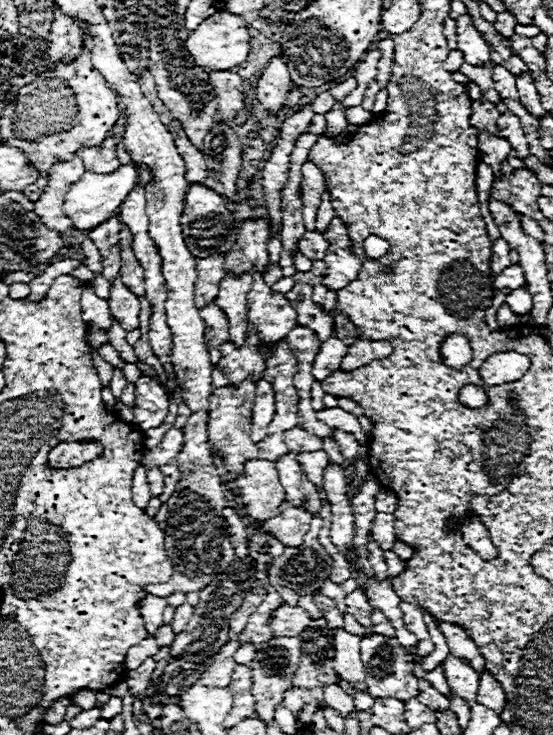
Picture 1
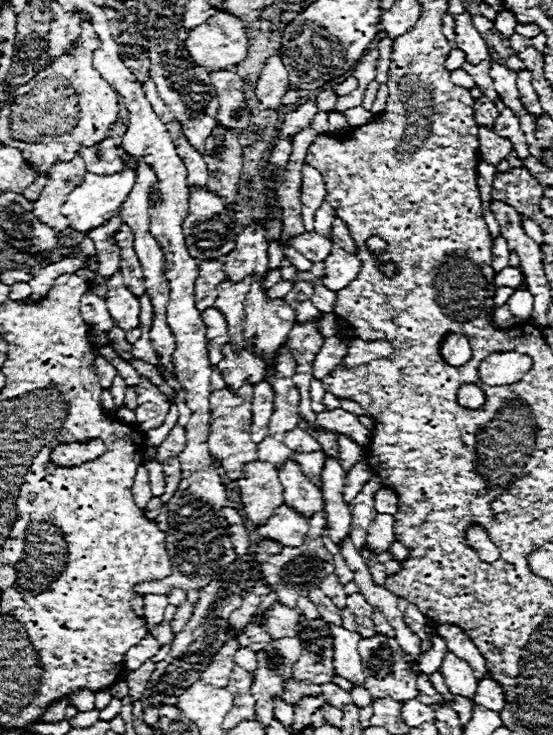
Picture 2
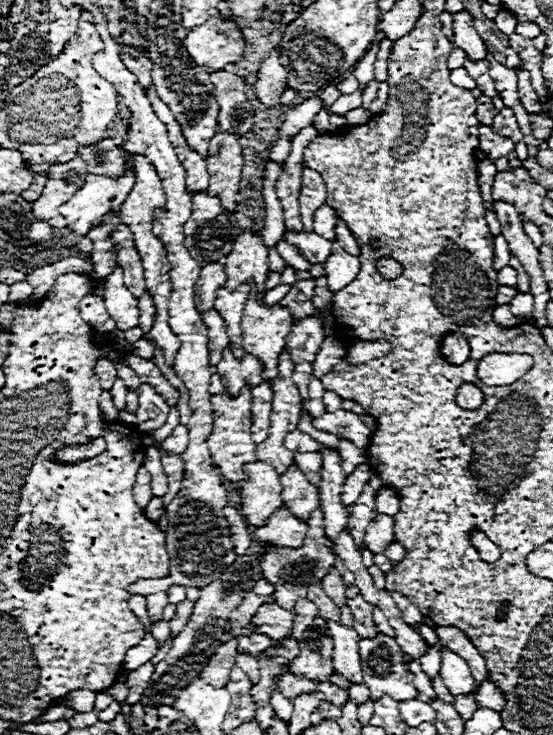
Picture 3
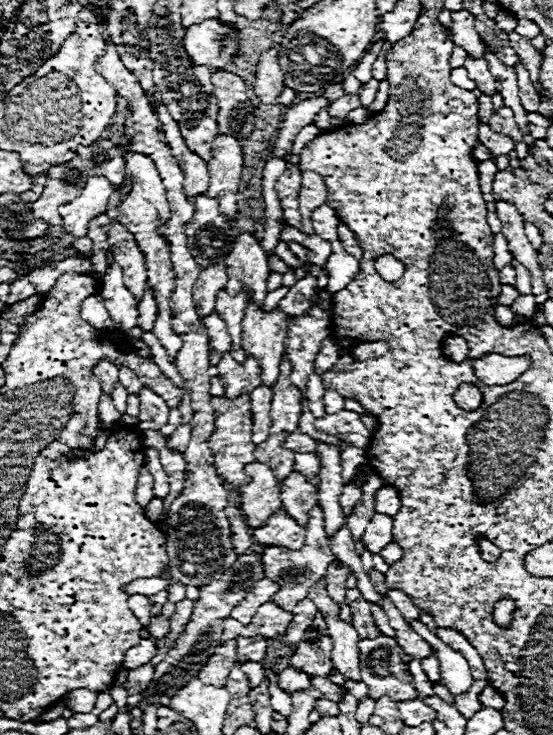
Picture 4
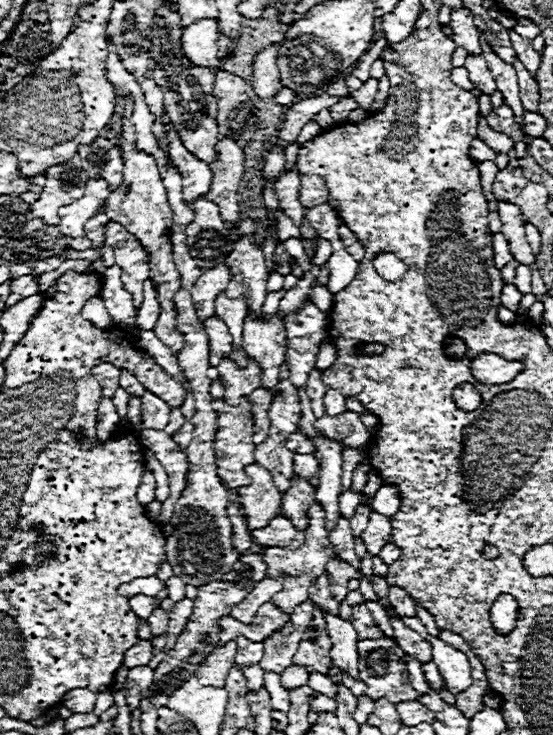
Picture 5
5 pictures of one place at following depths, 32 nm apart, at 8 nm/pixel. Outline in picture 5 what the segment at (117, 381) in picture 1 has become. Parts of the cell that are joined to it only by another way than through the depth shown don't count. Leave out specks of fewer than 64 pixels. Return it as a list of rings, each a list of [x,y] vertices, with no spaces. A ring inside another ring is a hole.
[[[118,386],[118,390],[114,392],[112,400],[114,400],[114,406],[116,406],[118,414],[124,418],[126,416],[126,408],[128,408],[128,392],[122,386]]]

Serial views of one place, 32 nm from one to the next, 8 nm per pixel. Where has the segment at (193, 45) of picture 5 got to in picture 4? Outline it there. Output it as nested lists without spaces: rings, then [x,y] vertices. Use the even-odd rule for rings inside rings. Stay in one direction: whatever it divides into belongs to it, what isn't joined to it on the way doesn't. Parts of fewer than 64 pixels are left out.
[[[210,18],[186,28],[182,44],[194,64],[216,70],[238,56],[240,36],[238,30],[224,26],[220,18]]]

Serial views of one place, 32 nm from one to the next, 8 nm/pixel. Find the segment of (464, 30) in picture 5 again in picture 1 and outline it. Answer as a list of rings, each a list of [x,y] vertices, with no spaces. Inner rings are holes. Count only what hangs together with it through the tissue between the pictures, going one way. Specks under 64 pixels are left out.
[[[462,14],[456,18],[456,32],[458,32],[458,50],[464,54],[464,60],[472,66],[482,66],[492,60],[492,50],[474,28],[472,18]]]

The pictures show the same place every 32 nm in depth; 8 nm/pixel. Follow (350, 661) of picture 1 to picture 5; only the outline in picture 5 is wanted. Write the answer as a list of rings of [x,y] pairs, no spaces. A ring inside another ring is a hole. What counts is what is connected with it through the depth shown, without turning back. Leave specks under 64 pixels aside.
[[[326,614],[326,632],[332,638],[332,664],[344,674],[358,678],[358,634],[352,622]]]

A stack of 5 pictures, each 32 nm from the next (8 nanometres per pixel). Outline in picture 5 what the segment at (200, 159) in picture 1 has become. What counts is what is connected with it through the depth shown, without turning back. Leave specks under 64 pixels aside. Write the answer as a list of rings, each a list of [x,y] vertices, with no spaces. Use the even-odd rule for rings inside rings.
[[[172,122],[166,124],[166,134],[168,134],[170,154],[174,158],[174,164],[178,166],[180,174],[184,176],[184,180],[182,180],[184,200],[188,200],[188,204],[192,204],[196,200],[196,196],[204,196],[210,190],[212,172],[206,162],[202,162],[200,158],[196,158],[192,152],[188,152],[184,148]]]

